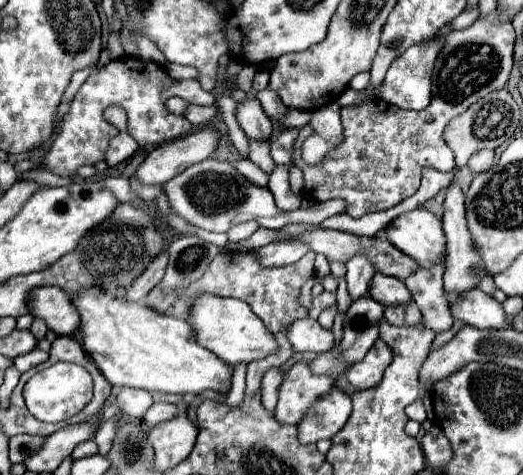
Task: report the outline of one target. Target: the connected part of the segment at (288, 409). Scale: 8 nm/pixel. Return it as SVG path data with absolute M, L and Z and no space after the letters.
M295 363L279 385L279 401L275 419L285 425L297 425L303 413L319 399L323 393L331 389L331 379L323 375L313 375L309 363Z

